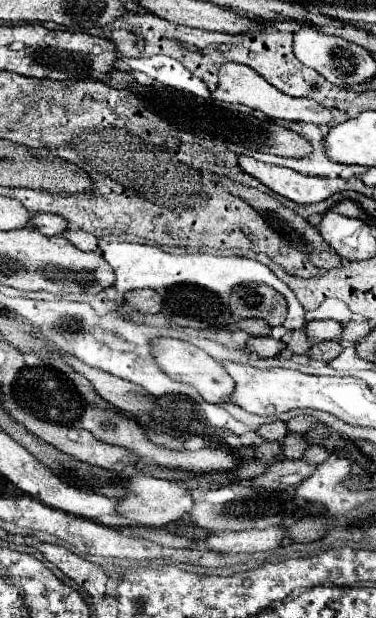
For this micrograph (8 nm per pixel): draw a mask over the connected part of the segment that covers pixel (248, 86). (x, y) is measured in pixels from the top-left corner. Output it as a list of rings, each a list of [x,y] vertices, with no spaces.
[[[226,62],[224,70],[218,72],[218,88],[212,92],[214,100],[222,100],[222,102],[236,102],[236,104],[244,104],[252,110],[260,110],[264,112],[268,118],[272,120],[294,120],[294,122],[312,122],[312,124],[328,124],[332,120],[332,114],[322,108],[320,104],[316,104],[314,100],[308,98],[292,98],[284,92],[280,92],[278,88],[274,88],[272,84],[268,84],[258,72],[254,72],[252,68],[248,68],[246,64],[236,64],[236,62]]]

